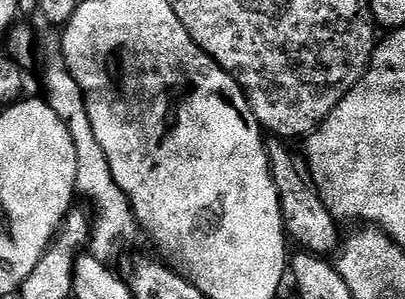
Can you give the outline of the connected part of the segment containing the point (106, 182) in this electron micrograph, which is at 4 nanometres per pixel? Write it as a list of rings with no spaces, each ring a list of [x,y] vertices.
[[[56,55],[56,58],[49,63],[48,70],[44,73],[44,93],[46,103],[54,111],[54,115],[58,115],[62,123],[66,123],[70,139],[74,139],[74,151],[78,155],[76,191],[81,198],[84,196],[92,204],[91,212],[94,214],[94,220],[90,225],[91,256],[105,263],[112,263],[112,260],[123,251],[124,245],[130,244],[135,239],[136,233],[138,234],[138,222],[132,211],[132,202],[120,190],[118,183],[114,183],[114,171],[110,171],[110,159],[106,159],[106,151],[102,151],[102,143],[98,143],[98,135],[94,135],[82,87],[78,87],[63,56]]]

